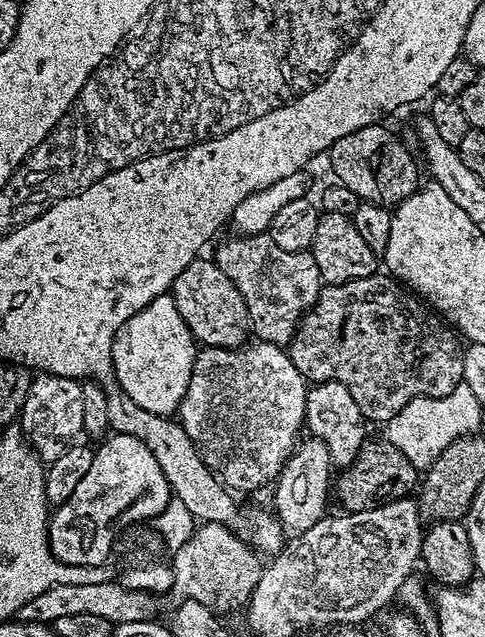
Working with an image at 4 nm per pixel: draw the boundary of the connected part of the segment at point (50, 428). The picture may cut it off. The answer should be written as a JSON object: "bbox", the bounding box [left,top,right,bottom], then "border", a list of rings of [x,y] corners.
{"bbox":[20,373,84,464],"border":[[[42,373],[30,382],[28,399],[24,399],[24,407],[20,414],[20,428],[34,452],[45,464],[58,459],[70,444],[83,434],[84,391],[82,384],[81,380],[51,373]]]}

